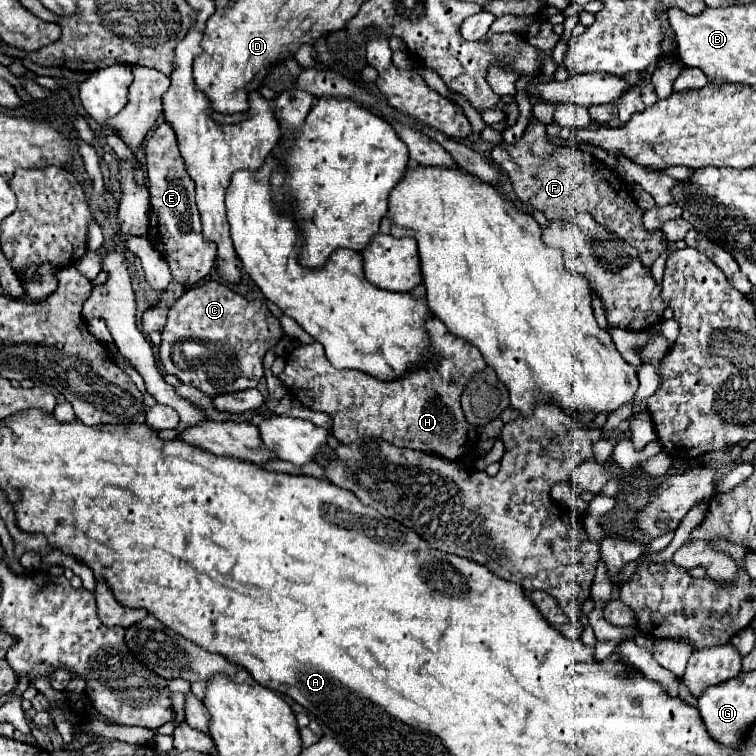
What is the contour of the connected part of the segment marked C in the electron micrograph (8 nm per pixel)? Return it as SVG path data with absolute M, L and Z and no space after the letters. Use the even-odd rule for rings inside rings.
M203 281L173 303L161 337L159 361L165 373L175 375L181 383L193 385L209 397L217 397L257 387L263 377L263 357L283 337L283 331L279 319L273 317L263 301L247 301L221 281ZM185 341L205 343L205 359L187 359L183 355Z

